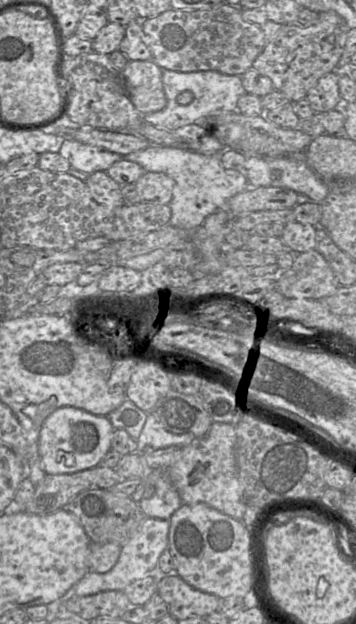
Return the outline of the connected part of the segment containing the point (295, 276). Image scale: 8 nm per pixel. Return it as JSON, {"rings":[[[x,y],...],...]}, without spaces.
{"rings":[[[315,248],[295,255],[292,266],[277,275],[275,290],[286,298],[324,300],[338,287],[332,269]]]}

